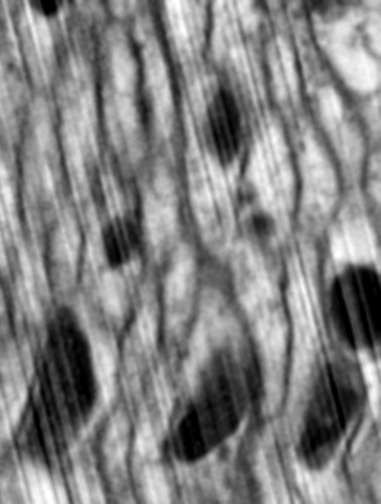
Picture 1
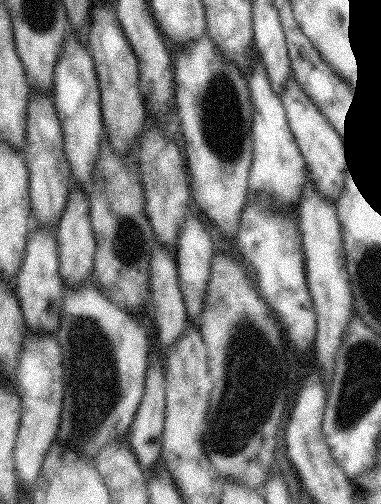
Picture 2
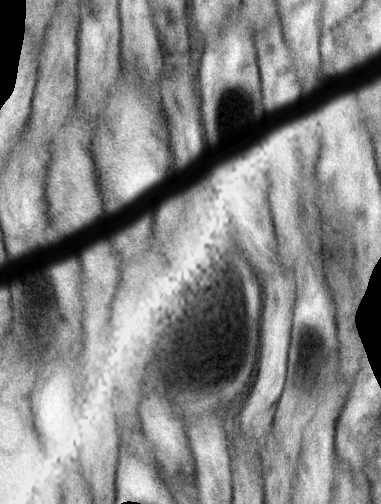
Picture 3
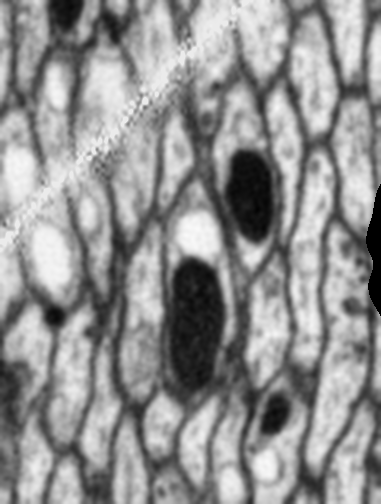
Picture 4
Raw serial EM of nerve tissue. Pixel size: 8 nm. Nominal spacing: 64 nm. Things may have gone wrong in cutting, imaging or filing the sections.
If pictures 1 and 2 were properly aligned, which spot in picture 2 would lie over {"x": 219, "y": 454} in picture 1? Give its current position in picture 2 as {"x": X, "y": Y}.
{"x": 258, "y": 447}

